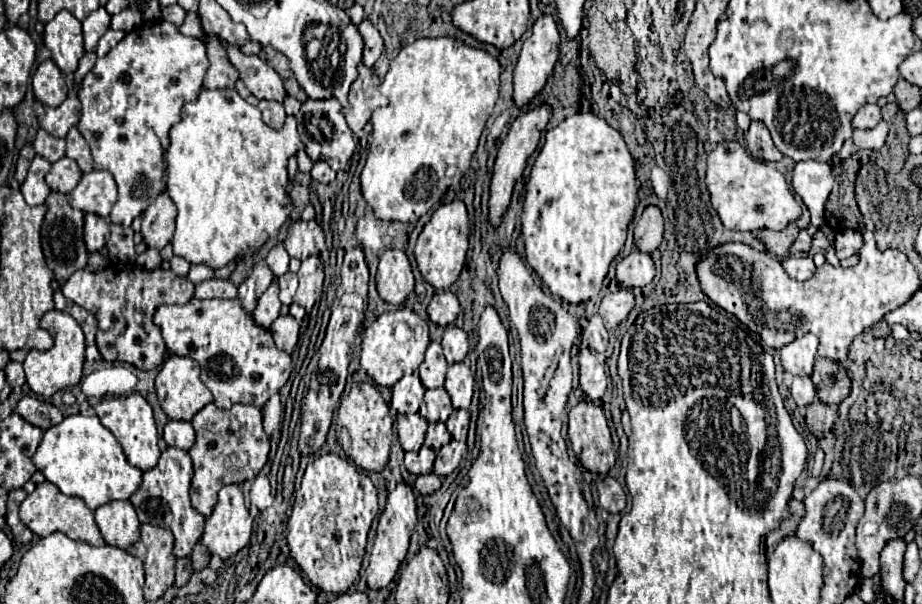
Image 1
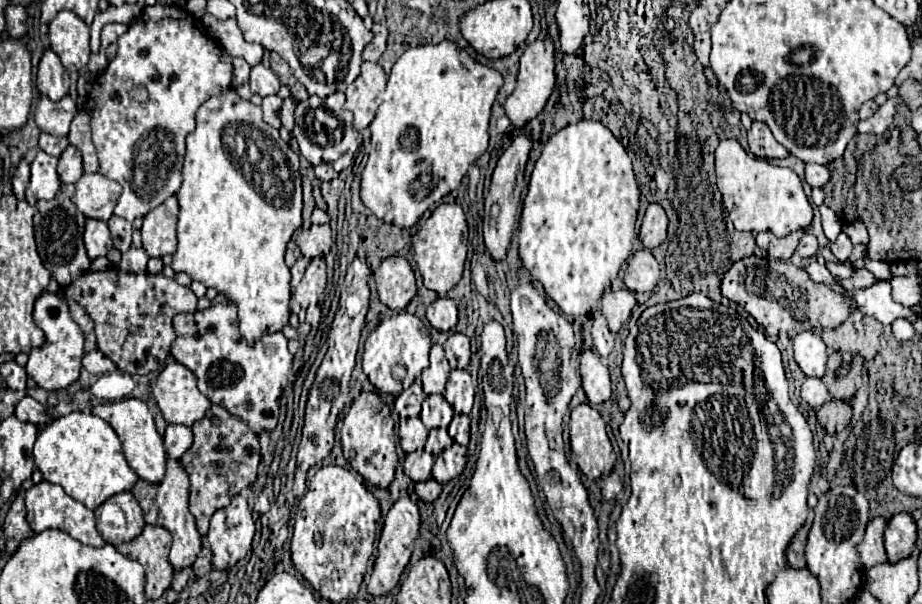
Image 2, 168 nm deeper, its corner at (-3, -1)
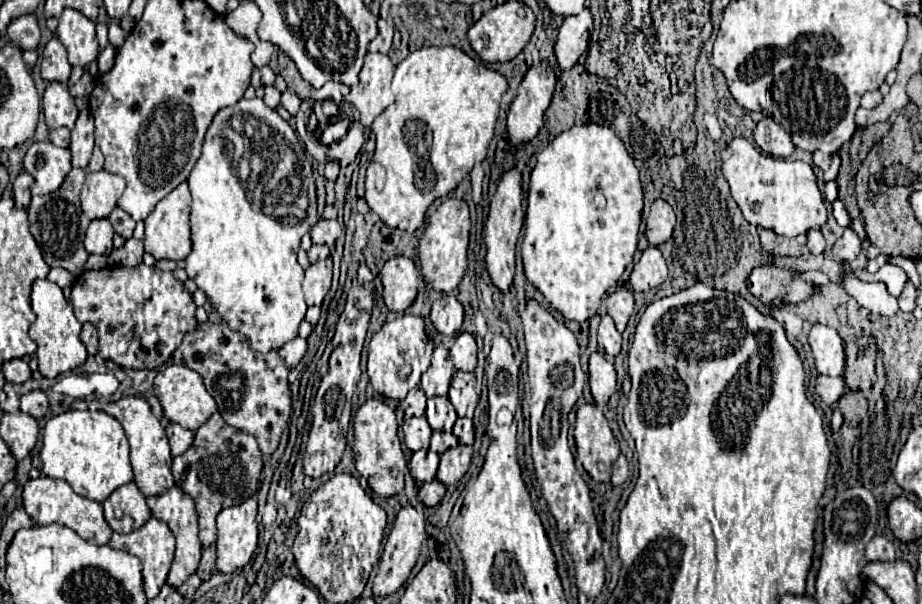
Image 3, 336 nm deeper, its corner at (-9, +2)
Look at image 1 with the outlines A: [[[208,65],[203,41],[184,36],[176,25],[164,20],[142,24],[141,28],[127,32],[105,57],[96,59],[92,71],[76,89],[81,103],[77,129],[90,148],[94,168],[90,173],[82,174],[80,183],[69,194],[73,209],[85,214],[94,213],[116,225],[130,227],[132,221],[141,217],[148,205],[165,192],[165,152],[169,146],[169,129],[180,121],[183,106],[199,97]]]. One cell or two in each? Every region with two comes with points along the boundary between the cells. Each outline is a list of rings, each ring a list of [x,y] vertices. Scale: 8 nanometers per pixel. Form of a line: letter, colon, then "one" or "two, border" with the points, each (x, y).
A: two, border (93, 170), (106, 169), (112, 175), (116, 186), (116, 200), (109, 210), (108, 218)

